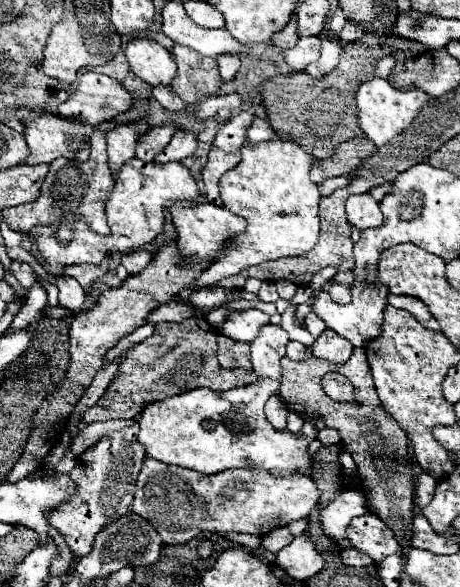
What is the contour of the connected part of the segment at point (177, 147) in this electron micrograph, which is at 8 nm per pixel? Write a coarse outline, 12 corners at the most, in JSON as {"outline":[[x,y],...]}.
{"outline":[[177,130],[155,162],[181,162],[191,156],[197,136]]}

